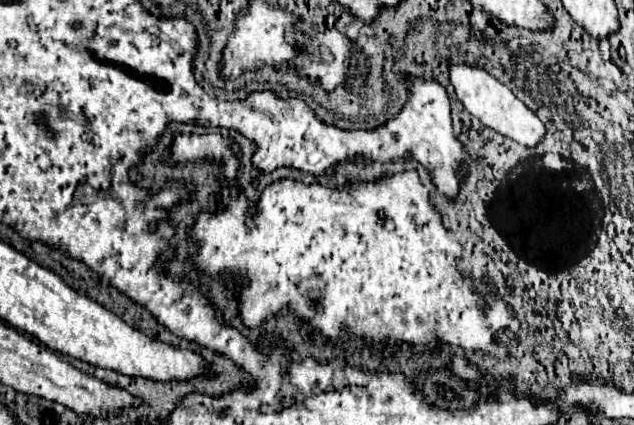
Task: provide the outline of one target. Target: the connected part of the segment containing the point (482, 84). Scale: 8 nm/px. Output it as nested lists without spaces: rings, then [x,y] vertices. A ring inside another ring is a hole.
[[[450,62],[448,64],[448,72],[450,72],[450,82],[456,88],[458,100],[464,104],[464,108],[470,114],[480,118],[488,128],[500,132],[502,136],[508,136],[508,138],[516,140],[522,146],[536,146],[544,138],[546,128],[540,122],[540,118],[524,102],[520,102],[506,84],[496,80],[484,68],[478,68],[478,66],[456,66],[456,64]]]

